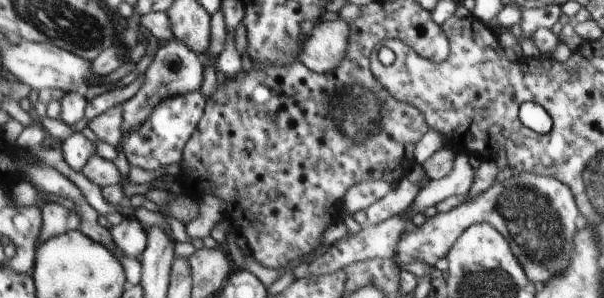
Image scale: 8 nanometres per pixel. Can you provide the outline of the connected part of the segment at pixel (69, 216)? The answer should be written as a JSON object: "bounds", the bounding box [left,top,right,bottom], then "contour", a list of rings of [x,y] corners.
{"bounds":[38,203,83,247],"contour":[[[48,203],[44,207],[44,226],[38,247],[57,235],[81,230],[83,220],[82,215],[75,208],[69,209],[65,205]]]}

